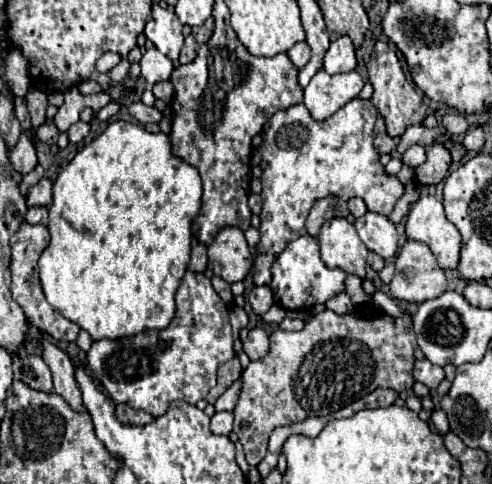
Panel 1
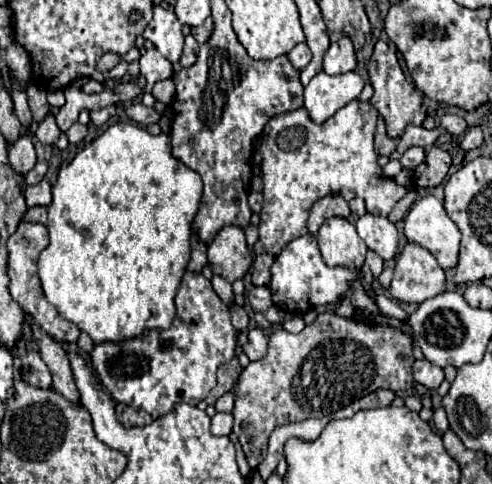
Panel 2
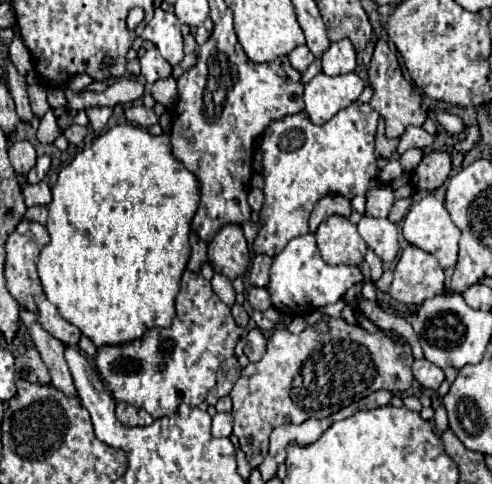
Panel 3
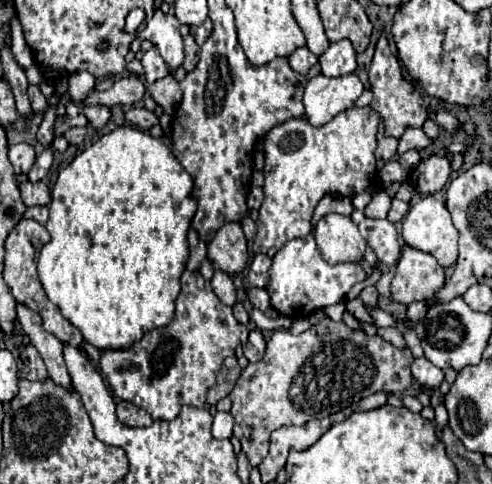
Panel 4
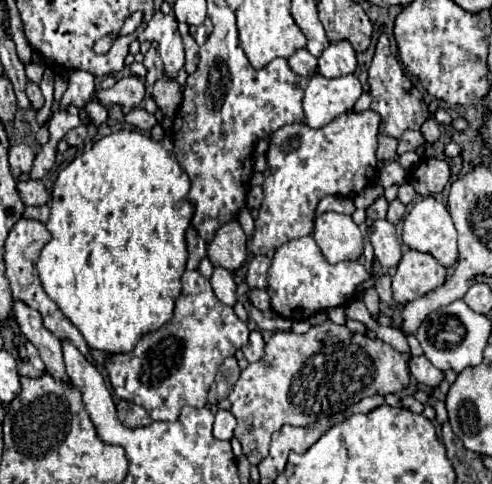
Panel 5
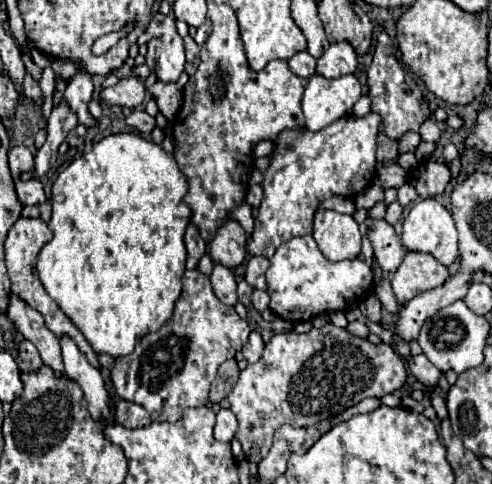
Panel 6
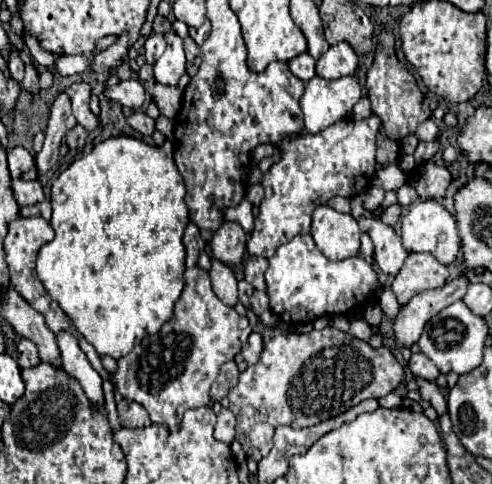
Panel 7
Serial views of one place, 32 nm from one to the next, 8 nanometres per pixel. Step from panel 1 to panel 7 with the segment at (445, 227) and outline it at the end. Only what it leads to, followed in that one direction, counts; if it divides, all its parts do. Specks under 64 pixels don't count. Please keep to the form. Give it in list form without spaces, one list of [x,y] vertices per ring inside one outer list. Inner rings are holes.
[[[422,200],[412,204],[402,218],[402,244],[408,252],[430,252],[440,264],[448,266],[460,252],[460,236],[454,216],[436,200]]]

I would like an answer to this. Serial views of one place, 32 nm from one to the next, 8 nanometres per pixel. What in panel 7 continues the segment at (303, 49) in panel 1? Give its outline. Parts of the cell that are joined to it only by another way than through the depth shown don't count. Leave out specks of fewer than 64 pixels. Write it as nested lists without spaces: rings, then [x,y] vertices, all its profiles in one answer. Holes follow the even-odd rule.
[[[300,54],[300,56],[296,56],[288,62],[290,72],[294,76],[298,76],[302,82],[310,82],[316,76],[314,74],[314,64],[316,64],[316,60],[310,54]]]

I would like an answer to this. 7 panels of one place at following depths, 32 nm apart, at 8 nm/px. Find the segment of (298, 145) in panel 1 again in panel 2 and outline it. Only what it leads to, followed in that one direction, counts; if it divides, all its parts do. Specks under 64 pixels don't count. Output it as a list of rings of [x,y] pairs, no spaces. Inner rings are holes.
[[[354,100],[348,106],[340,108],[324,124],[314,124],[304,108],[280,114],[266,124],[262,132],[262,144],[260,144],[264,204],[260,212],[260,224],[258,224],[260,236],[253,246],[256,255],[266,253],[276,256],[284,250],[284,246],[292,238],[306,234],[306,220],[308,220],[312,204],[328,194],[342,194],[346,200],[360,196],[365,200],[368,213],[380,216],[390,214],[394,204],[408,192],[408,187],[402,188],[394,180],[382,178],[382,168],[378,166],[378,154],[374,148],[376,120],[378,120],[378,110],[370,102]]]

